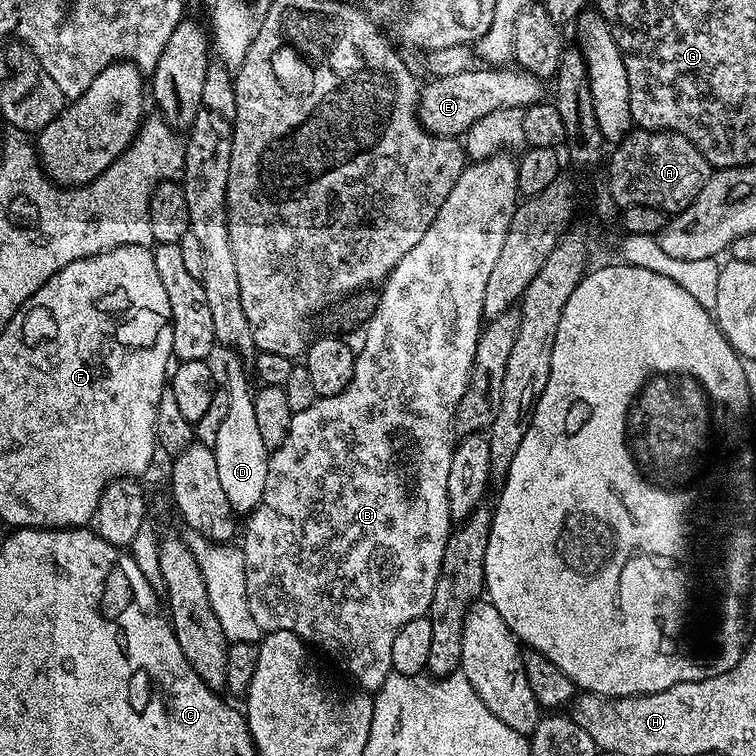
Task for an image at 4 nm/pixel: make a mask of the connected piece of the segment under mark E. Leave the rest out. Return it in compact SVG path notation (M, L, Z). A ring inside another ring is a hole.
M473 66L467 72L450 78L435 77L432 84L420 88L418 115L423 128L434 136L459 137L468 127L486 114L494 114L500 108L520 108L539 104L545 99L542 80L516 66Z

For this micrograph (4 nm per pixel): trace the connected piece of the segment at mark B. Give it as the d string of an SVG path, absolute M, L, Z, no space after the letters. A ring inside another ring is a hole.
M497 154L491 156L489 160L477 160L465 167L464 173L458 178L458 182L454 182L450 194L446 194L446 202L442 202L442 206L438 210L434 222L430 222L430 230L426 230L426 234L422 234L418 246L414 246L414 250L410 250L410 254L406 254L406 258L402 258L402 262L398 262L398 266L394 266L394 270L388 275L387 280L384 281L382 287L379 289L379 292L381 291L380 305L377 306L376 313L369 318L368 324L366 323L366 327L364 328L366 342L364 343L364 349L356 353L354 378L350 382L350 386L346 386L346 390L342 390L342 394L338 394L337 396L322 396L317 398L314 406L310 406L310 410L292 413L292 421L290 422L290 430L286 434L286 442L282 442L282 446L271 449L268 458L268 469L266 470L266 490L262 490L262 502L247 517L248 529L244 532L244 544L242 543L244 569L246 570L246 602L250 602L250 614L254 614L254 622L258 622L261 633L273 632L274 630L290 630L294 634L298 634L304 639L305 644L315 646L317 649L320 647L322 651L329 652L334 659L341 660L344 663L345 670L360 683L357 685L369 694L379 692L383 683L386 682L387 676L393 673L392 663L390 662L390 649L394 647L394 637L398 634L398 630L402 630L402 626L406 626L406 622L425 615L430 606L430 598L434 598L434 586L438 582L438 570L442 566L442 554L446 554L446 542L454 527L450 502L448 501L448 491L446 490L446 481L450 479L450 458L452 457L453 447L458 439L457 433L454 431L456 411L468 389L468 379L472 373L474 354L476 353L478 338L482 331L486 281L490 278L490 270L494 270L494 262L498 262L498 254L502 254L502 246L506 242L506 234L510 230L510 222L514 218L518 207L516 196L518 197L519 192L520 170L517 161L512 161L508 157L508 154Z

